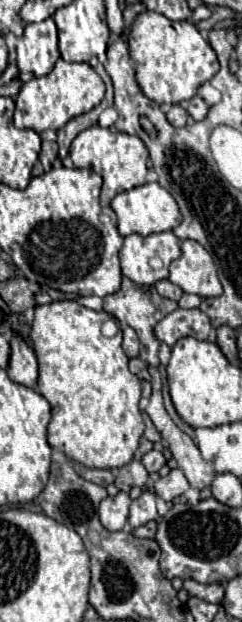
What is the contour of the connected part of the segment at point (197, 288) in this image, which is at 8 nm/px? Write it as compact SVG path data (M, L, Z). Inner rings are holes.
M195 240L181 242L181 256L169 266L169 280L183 292L201 298L223 294L211 254Z

